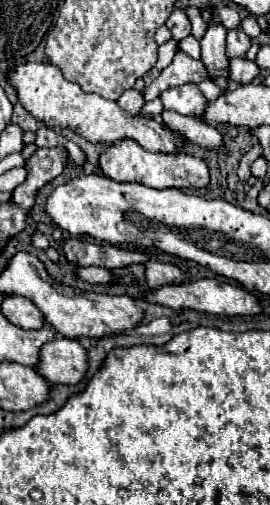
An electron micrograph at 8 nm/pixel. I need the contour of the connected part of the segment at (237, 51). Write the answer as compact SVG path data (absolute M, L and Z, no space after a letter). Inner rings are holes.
M233 29L227 33L227 59L245 57L251 47L251 39L243 33L243 29Z

